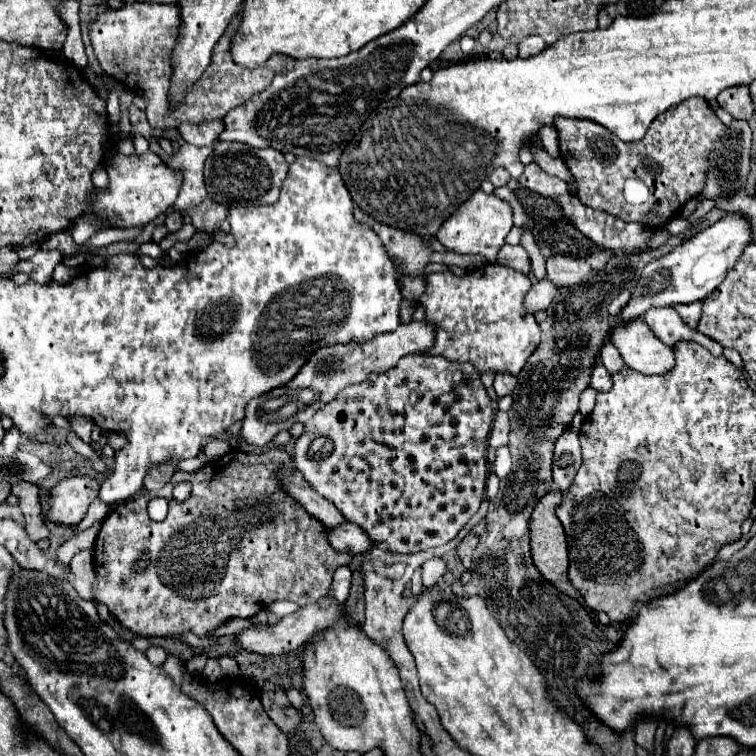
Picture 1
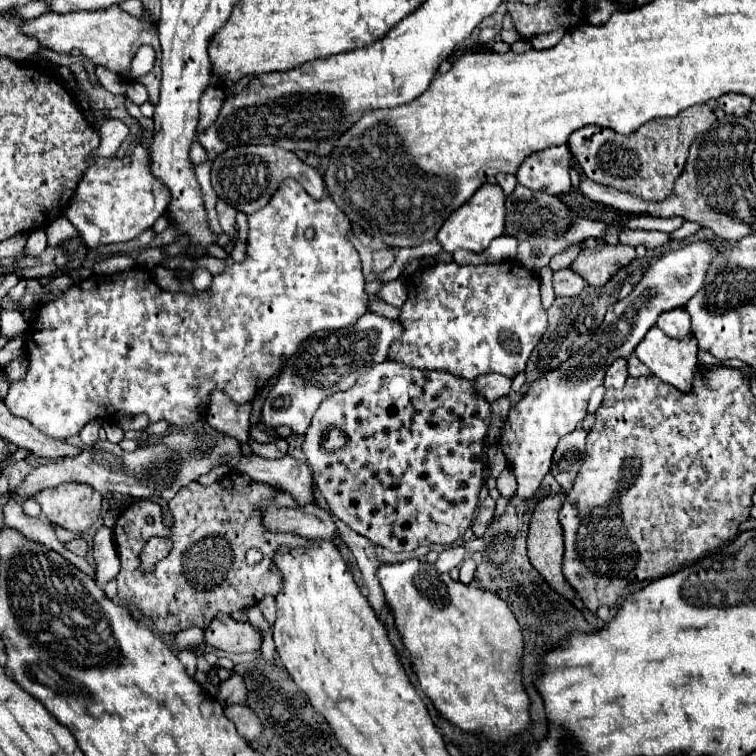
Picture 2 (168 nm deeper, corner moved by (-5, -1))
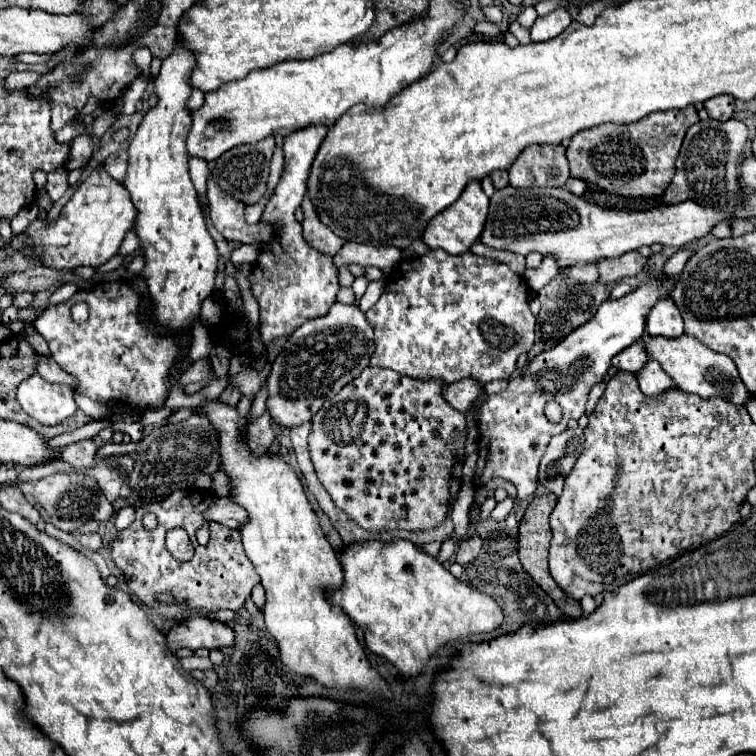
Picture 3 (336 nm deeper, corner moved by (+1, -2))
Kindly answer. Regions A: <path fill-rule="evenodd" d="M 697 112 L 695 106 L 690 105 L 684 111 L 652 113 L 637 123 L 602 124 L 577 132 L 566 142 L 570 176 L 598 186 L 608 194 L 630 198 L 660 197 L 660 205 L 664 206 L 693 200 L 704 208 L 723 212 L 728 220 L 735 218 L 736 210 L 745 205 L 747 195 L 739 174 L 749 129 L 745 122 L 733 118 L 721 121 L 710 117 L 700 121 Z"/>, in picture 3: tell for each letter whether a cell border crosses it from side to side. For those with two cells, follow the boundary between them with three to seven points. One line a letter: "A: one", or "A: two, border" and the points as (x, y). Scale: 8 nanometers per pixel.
A: two, border (699, 121), (694, 123), (684, 133), (676, 156), (672, 177), (660, 197)

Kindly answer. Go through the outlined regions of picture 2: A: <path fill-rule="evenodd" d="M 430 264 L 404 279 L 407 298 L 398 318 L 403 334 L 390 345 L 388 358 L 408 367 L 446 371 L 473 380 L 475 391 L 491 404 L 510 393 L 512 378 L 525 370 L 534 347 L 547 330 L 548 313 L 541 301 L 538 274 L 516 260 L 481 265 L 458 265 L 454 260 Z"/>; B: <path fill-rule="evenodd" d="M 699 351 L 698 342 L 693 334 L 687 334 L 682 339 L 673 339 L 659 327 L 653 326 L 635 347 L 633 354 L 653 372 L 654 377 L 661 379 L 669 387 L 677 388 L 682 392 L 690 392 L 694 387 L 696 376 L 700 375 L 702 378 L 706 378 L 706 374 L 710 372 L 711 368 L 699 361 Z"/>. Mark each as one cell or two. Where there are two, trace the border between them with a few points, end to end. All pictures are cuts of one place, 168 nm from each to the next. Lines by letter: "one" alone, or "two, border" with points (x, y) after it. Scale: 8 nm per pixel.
A: two, border (511, 378), (491, 372), (480, 374), (473, 380)
B: one

